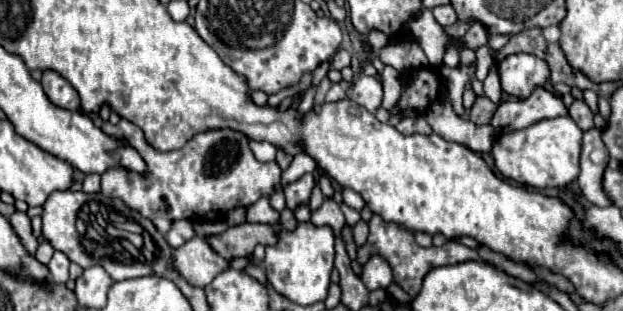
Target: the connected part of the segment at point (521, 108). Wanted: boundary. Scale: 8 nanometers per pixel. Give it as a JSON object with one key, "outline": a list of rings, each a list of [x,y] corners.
{"outline":[[[537,86],[529,98],[525,100],[505,100],[499,104],[491,126],[495,132],[509,132],[517,128],[527,128],[533,122],[539,122],[543,118],[555,118],[565,116],[567,108],[563,106],[561,98],[557,98],[553,92],[549,92],[543,86]]]}

